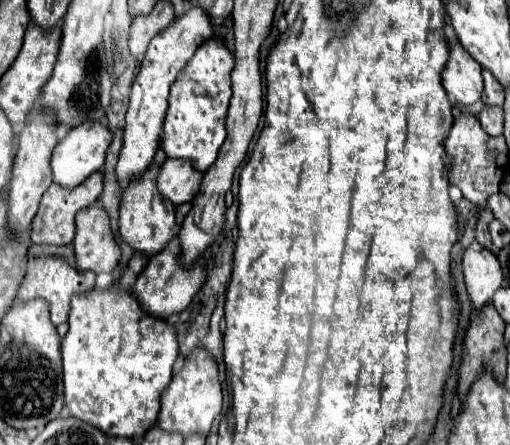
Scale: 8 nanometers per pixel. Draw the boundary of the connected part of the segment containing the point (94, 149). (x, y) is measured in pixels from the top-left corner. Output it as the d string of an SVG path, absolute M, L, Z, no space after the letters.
M83 122L77 128L73 128L53 150L51 156L53 184L59 184L63 188L77 188L81 182L85 182L87 176L101 170L105 162L105 150L109 144L111 144L111 132L101 122Z

